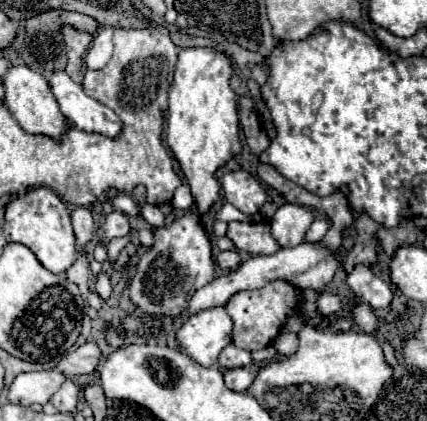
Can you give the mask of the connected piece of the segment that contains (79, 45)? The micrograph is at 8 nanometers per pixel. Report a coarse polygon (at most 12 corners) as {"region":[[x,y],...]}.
{"region":[[63,25],[69,61],[81,59],[93,35]]}

